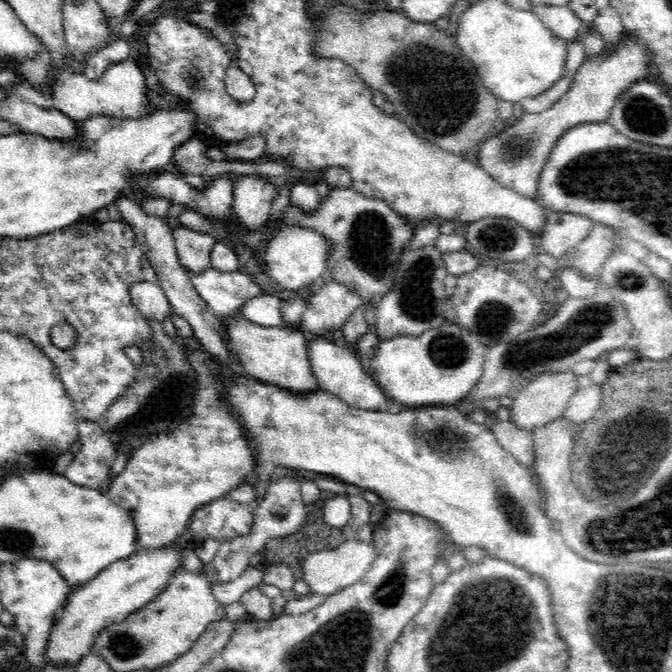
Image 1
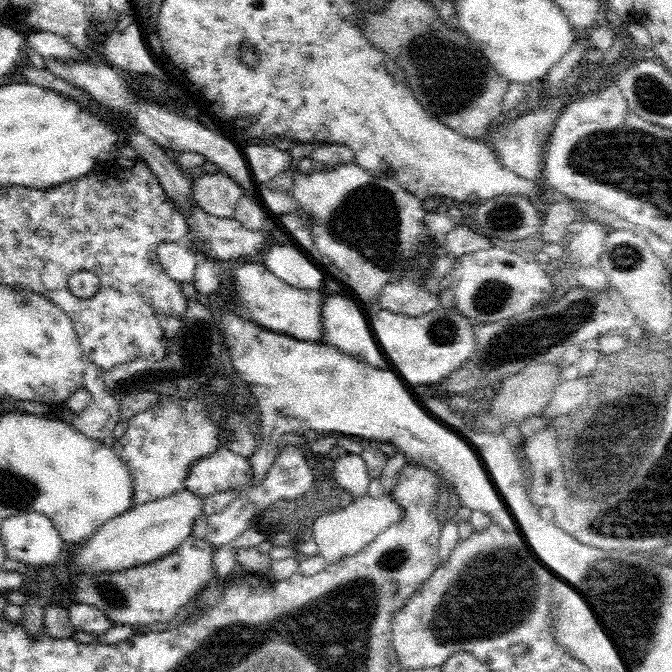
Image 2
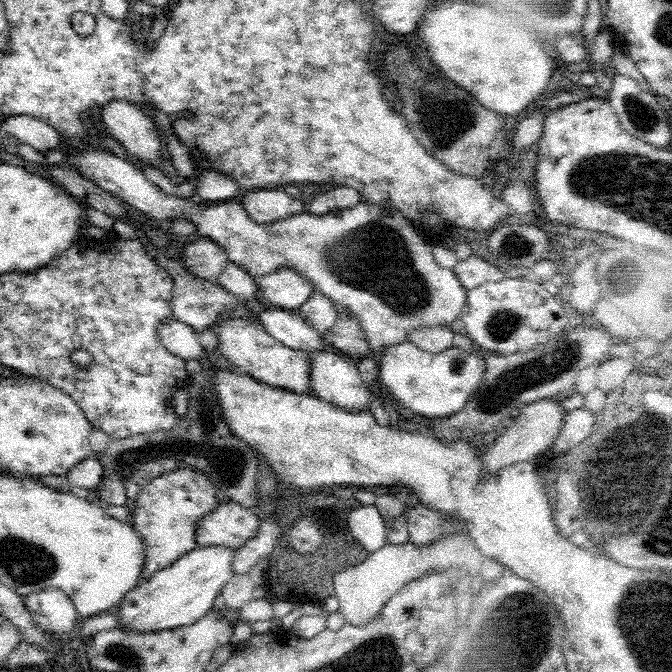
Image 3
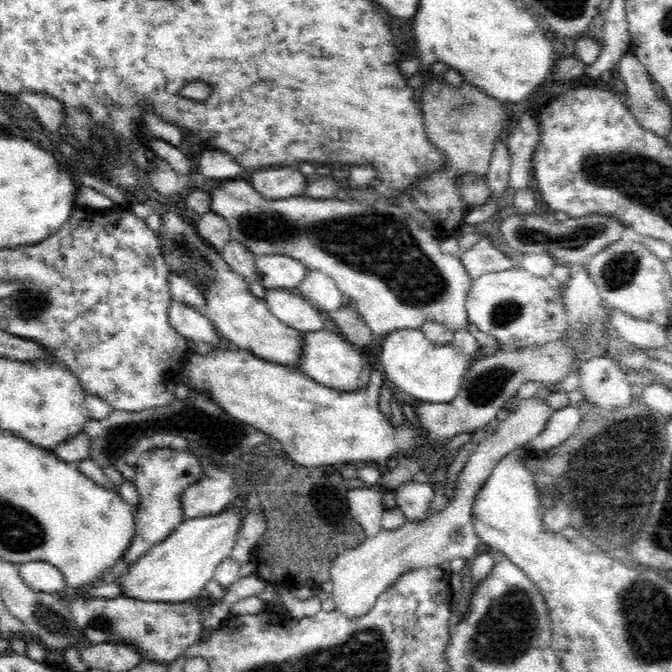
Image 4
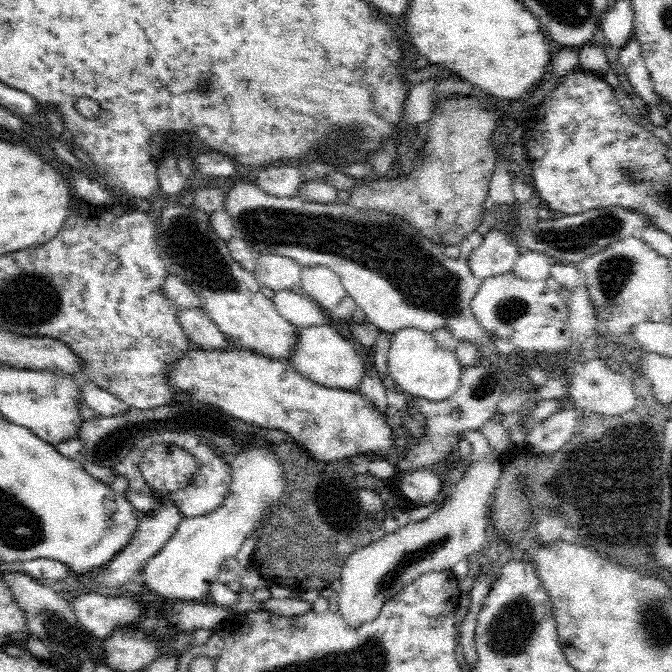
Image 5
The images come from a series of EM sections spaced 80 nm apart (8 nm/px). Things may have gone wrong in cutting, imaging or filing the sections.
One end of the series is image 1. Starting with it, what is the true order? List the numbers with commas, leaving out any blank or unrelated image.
1, 2, 3, 4, 5

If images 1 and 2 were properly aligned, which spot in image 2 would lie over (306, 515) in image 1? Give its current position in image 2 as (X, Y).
(308, 476)

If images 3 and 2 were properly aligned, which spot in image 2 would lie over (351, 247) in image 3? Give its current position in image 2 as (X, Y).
(347, 207)

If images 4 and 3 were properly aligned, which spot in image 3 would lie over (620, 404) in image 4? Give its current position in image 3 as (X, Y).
(626, 410)

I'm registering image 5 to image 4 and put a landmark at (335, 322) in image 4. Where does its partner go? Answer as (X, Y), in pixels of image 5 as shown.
(335, 322)

